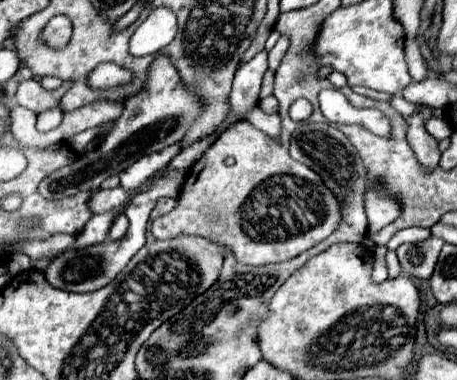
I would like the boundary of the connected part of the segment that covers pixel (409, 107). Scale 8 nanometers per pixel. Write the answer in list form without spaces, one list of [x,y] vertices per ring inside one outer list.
[[[393,97],[391,99],[391,103],[393,103],[393,107],[397,107],[397,111],[407,119],[407,117],[411,117],[413,113],[417,113],[417,111],[421,111],[425,105],[417,105],[417,103],[409,103],[409,101],[405,101],[403,97]]]

